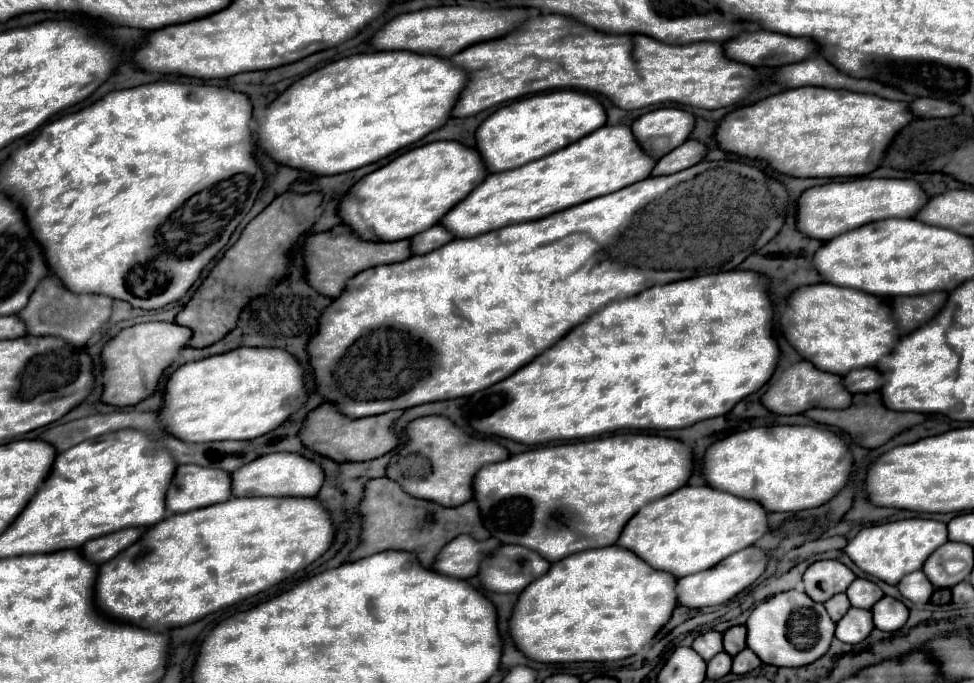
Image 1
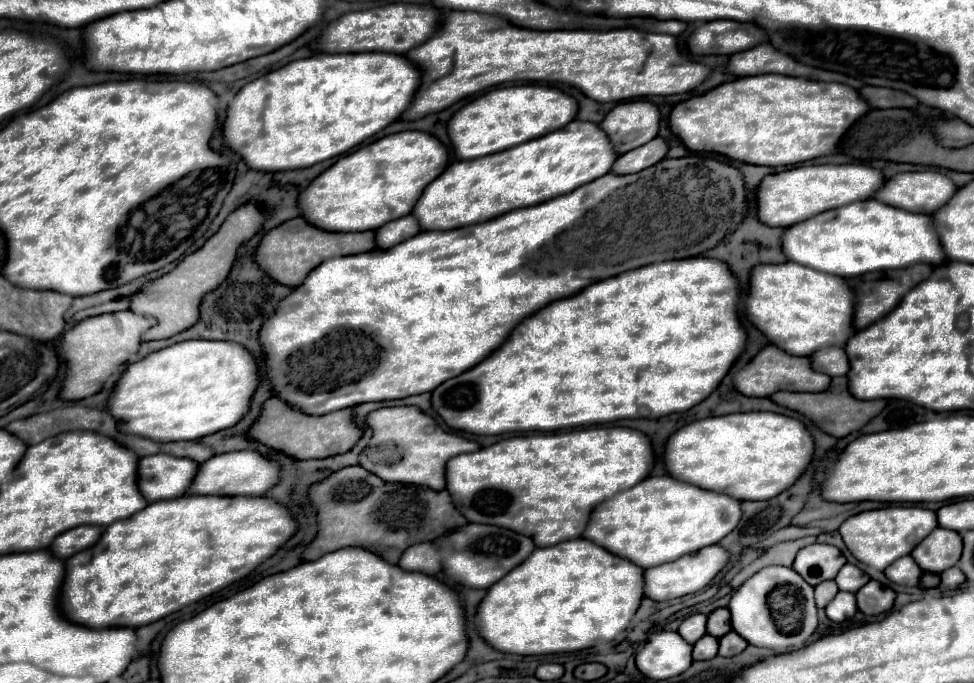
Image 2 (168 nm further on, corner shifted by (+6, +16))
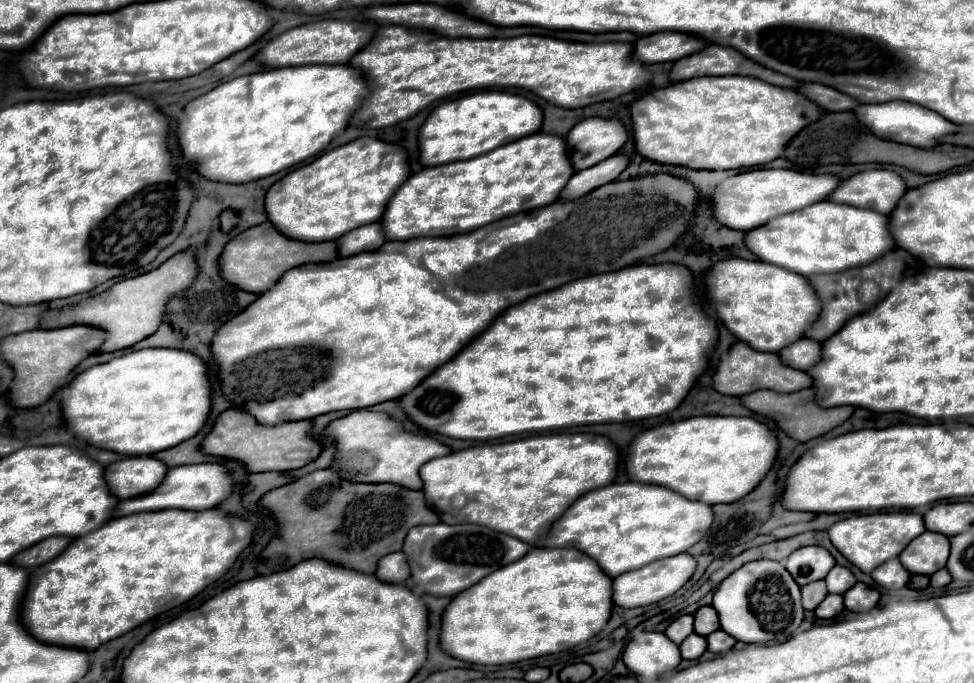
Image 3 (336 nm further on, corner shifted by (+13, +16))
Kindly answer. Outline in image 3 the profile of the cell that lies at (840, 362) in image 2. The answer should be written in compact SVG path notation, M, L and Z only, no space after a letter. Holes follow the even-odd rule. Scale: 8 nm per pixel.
M801 338L795 344L789 344L789 348L783 348L779 352L779 358L785 366L793 366L795 370L807 370L813 364L817 364L821 356L821 344L809 338Z

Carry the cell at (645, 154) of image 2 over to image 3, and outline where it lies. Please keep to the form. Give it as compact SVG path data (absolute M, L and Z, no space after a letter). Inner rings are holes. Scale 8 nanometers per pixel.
M611 156L611 158L603 160L601 164L595 164L587 170L575 172L575 176L569 178L569 184L565 184L565 188L561 190L561 196L557 200L569 202L569 200L575 200L575 198L589 194L591 190L595 190L603 184L613 182L625 170L627 162L629 160L623 156Z

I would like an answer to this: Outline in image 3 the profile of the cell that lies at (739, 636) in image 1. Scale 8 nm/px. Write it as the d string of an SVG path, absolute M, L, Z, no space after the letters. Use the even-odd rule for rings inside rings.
M701 606L695 612L695 632L699 636L707 636L711 632L719 630L719 616L713 606Z

